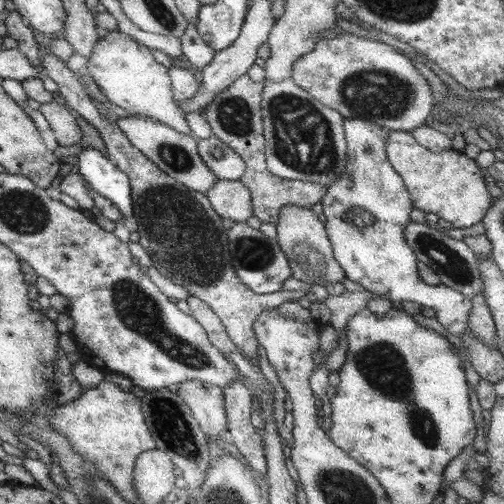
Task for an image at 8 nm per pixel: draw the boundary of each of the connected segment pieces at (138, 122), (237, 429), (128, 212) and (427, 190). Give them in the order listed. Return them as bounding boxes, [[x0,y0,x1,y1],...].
[[117,116,218,195],[223,379,267,477],[80,148,132,218],[387,131,492,228]]

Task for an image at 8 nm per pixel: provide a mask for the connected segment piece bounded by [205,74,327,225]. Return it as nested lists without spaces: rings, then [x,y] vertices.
[[[247,74],[238,78],[226,91],[216,94],[206,106],[206,121],[210,123],[212,134],[222,140],[246,162],[246,170],[240,180],[252,193],[252,215],[261,223],[276,225],[281,218],[280,208],[286,204],[296,204],[312,208],[327,196],[327,186],[316,182],[278,179],[267,168],[266,138],[263,136],[263,91],[264,83],[253,82]]]

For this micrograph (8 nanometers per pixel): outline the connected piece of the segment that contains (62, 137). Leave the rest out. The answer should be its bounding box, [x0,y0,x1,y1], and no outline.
[40,101,84,146]

